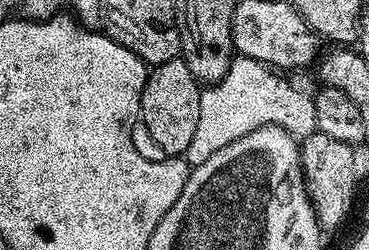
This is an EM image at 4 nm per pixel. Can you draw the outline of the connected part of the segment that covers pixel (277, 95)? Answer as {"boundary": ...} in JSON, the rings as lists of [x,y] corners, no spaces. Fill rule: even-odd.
{"boundary":[[[235,55],[228,66],[226,79],[202,88],[196,134],[192,134],[192,142],[188,142],[188,150],[184,153],[187,165],[208,162],[208,158],[212,158],[216,150],[224,150],[228,142],[244,138],[244,134],[248,134],[259,124],[280,126],[296,138],[308,136],[315,131],[316,110],[313,99],[309,95],[305,96],[300,89],[293,88],[282,76],[285,75],[252,58]],[[250,80],[258,80],[258,88]]]}

